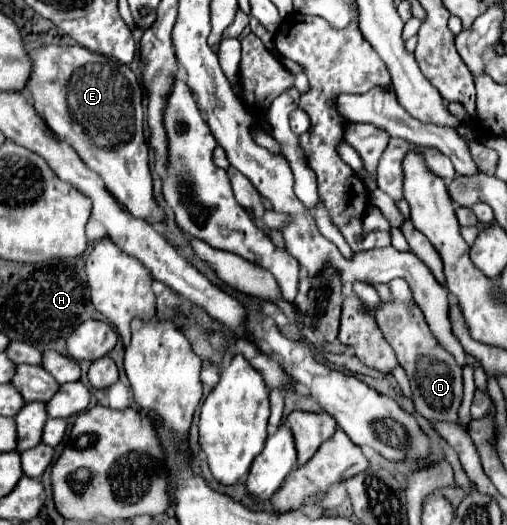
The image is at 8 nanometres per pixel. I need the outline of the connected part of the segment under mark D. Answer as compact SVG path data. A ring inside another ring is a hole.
M406 282L390 284L390 300L382 300L374 308L374 316L386 342L394 348L400 366L406 370L410 378L416 410L428 420L456 422L458 418L456 414L462 402L462 370L454 362L454 358L446 350L442 350L436 338L430 334L424 314L414 304Z

